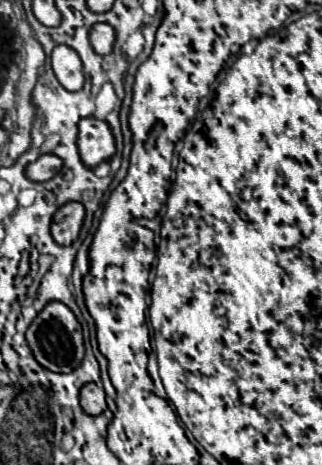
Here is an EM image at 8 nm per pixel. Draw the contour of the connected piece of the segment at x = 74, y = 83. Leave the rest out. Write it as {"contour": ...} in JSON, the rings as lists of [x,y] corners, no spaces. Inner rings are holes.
{"contour":[[[57,45],[53,49],[51,67],[57,81],[67,91],[79,91],[83,87],[83,65],[79,55],[73,49],[67,49],[67,45]]]}

